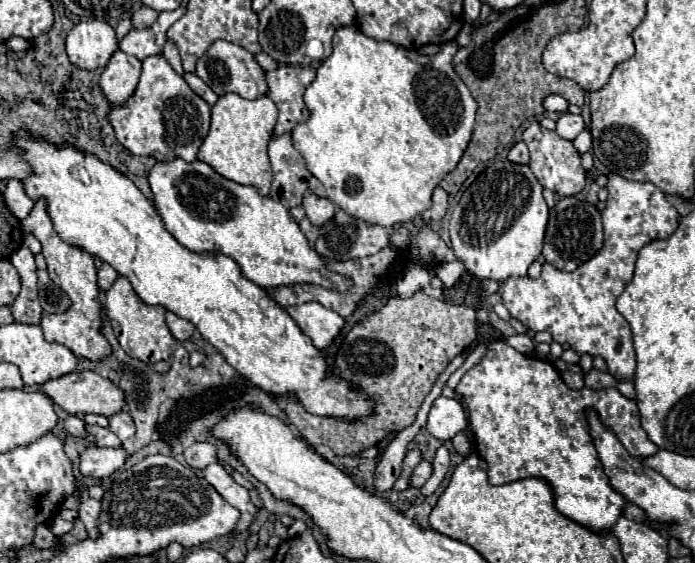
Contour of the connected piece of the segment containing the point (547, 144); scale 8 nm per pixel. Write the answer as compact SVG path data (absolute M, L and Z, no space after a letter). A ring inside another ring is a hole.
M532 123L530 127L526 127L522 139L530 149L530 169L542 187L550 189L552 193L556 193L560 197L576 195L584 189L586 171L580 165L580 153L574 149L574 145L570 141L558 137L556 131L548 131L548 129L540 127L540 123Z

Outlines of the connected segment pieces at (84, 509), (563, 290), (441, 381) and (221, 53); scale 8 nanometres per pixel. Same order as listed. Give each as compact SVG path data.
M86 499L80 503L80 521L86 525L86 531L88 531L88 537L90 539L98 539L100 537L100 531L98 531L98 515L100 515L102 507L100 507L100 501L96 499Z
M608 175L608 201L606 209L602 211L602 223L604 223L604 249L596 253L590 261L586 261L582 267L578 267L572 273L564 273L556 269L550 263L542 265L542 275L538 279L530 277L508 277L500 285L500 295L502 303L510 311L512 317L516 317L522 325L526 325L532 331L548 331L554 341L560 345L568 343L570 349L574 349L578 355L592 355L592 357L604 357L608 363L608 371L616 381L634 381L634 371L636 371L636 353L632 345L632 333L628 321L618 313L616 309L616 299L622 295L626 289L628 281L632 279L634 273L634 263L638 251L658 239L668 239L676 227L678 227L678 211L666 201L664 193L652 185L652 183L638 183L638 181L628 181L620 175Z
M468 351L460 353L456 359L452 359L452 361L448 363L448 367L444 369L444 373L442 373L442 375L438 377L438 381L434 383L432 391L426 395L424 403L420 405L420 411L418 411L418 415L416 415L416 421L414 421L408 429L400 431L400 433L396 435L396 439L388 445L388 449L384 451L384 455L382 455L380 463L378 463L378 469L376 469L376 477L374 477L374 487L376 487L376 491L392 489L394 481L398 479L398 475L400 475L400 471L402 471L402 461L404 461L404 455L406 455L406 445L408 445L408 443L414 439L414 435L426 425L426 419L428 419L428 413L430 413L430 407L432 407L434 399L442 395L442 389L446 387L448 377L466 361L466 357L468 357Z
M214 41L208 51L198 59L196 63L196 75L216 93L216 95L224 95L224 93L236 93L244 99L256 99L266 95L268 87L264 81L264 71L260 69L260 65L254 61L254 55L234 43L228 41Z

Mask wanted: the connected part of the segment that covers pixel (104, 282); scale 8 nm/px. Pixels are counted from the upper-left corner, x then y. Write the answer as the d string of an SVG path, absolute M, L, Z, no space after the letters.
M102 263L102 267L98 269L98 287L100 287L102 291L106 291L106 289L114 283L116 277L118 277L118 273L116 273L108 263Z

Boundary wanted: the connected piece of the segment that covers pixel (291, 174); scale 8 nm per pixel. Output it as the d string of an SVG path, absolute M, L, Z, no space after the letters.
M290 133L270 137L268 157L274 173L270 197L280 201L286 209L302 205L302 197L308 191L308 179L312 175L304 157L294 149Z

